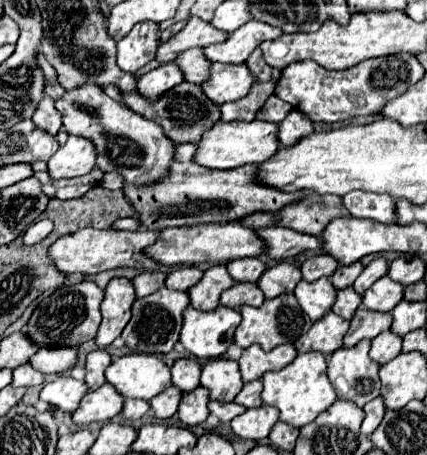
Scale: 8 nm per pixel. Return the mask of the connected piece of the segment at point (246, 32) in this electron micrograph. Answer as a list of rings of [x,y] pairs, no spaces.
[[[251,19],[249,23],[245,23],[237,31],[229,33],[227,41],[205,47],[205,55],[213,63],[215,61],[221,61],[221,63],[243,63],[243,61],[249,59],[249,55],[263,41],[277,39],[279,35],[283,35],[283,31],[279,27],[273,27],[273,25],[263,23],[263,21]]]

